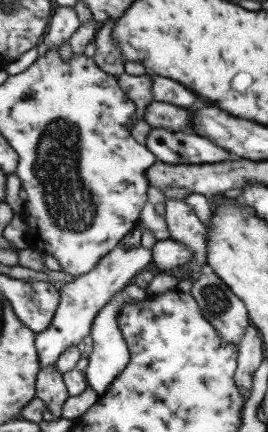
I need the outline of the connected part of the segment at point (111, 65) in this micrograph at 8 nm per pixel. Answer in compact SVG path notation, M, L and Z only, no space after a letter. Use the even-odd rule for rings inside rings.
M117 19L105 21L103 27L96 33L93 42L97 45L96 63L100 64L100 67L109 74L121 77L126 73L127 61L124 59L125 55L121 45L117 45L115 26L117 26Z

